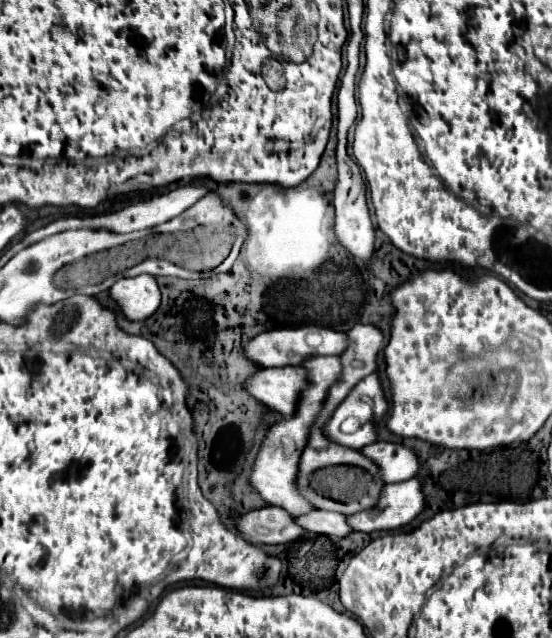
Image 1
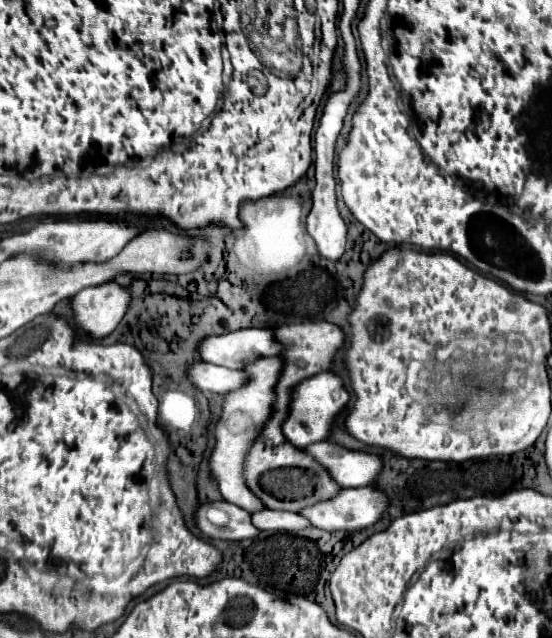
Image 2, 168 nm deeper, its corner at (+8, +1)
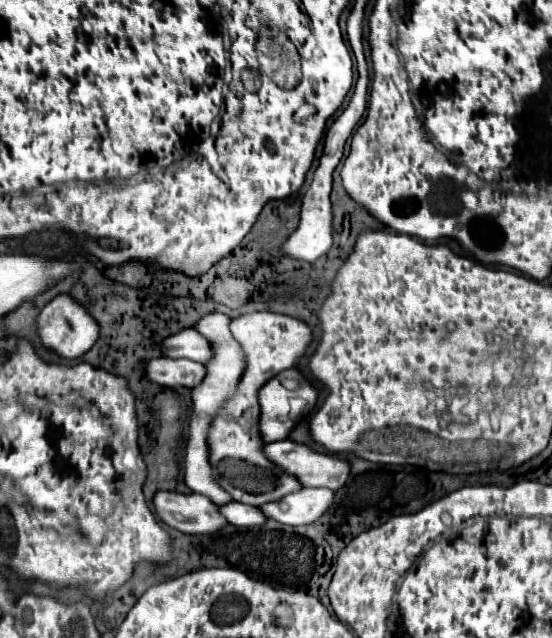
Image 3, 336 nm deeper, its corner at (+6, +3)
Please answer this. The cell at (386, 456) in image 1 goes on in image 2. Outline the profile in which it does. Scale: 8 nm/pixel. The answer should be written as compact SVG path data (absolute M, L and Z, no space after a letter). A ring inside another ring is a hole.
M331 441L315 443L311 447L305 447L305 451L311 453L341 487L375 485L383 471L381 455L351 451Z

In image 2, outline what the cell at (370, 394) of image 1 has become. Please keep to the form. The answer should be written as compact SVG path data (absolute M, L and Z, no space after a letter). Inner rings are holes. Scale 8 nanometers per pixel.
M319 373L311 379L303 381L303 385L299 385L295 389L289 419L283 423L285 437L297 447L307 447L307 445L313 445L319 441L329 441L331 433L333 433L333 423L335 423L337 415L341 411L345 411L349 399L351 399L351 395L345 389L343 379L335 373Z

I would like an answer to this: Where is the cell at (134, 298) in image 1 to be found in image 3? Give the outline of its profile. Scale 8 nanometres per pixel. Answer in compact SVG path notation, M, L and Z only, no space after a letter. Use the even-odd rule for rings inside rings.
M59 295L51 299L35 317L35 325L37 325L37 335L39 335L41 345L65 359L81 357L93 347L93 343L99 337L99 325L69 295Z

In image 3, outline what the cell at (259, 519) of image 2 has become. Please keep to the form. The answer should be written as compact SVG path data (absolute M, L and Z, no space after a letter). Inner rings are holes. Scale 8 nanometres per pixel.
M229 501L225 505L219 505L219 513L225 517L225 521L229 525L235 525L235 527L255 527L257 523L267 521L261 515L261 511L257 511L257 507L243 505L237 501Z

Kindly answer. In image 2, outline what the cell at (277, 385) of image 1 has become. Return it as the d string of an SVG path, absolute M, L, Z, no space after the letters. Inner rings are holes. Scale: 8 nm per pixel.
M201 361L199 365L193 365L189 369L189 379L205 393L227 395L227 393L233 393L245 387L249 381L249 375L243 371L235 371L235 369L227 369L227 367Z

